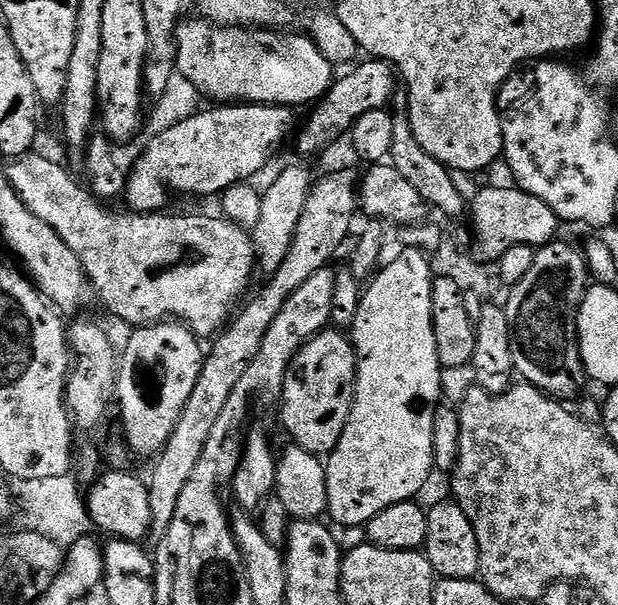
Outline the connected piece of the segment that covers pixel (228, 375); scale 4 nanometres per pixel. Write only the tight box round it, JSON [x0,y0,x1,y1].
[146,172,358,542]

